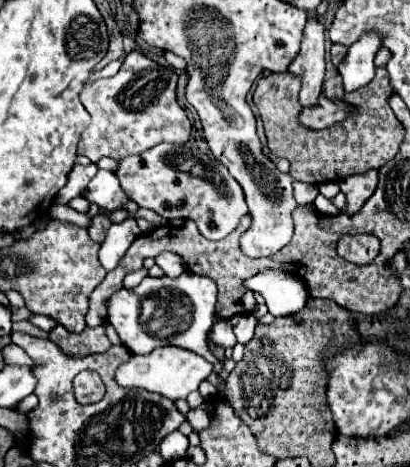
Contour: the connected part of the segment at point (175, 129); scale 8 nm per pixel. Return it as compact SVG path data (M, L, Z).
M140 51L128 53L114 77L94 81L80 93L80 101L92 121L80 137L78 153L86 155L92 163L98 163L100 157L122 161L124 157L138 155L158 143L184 145L192 125L186 111L176 101L176 81L178 75L174 69L154 63Z

